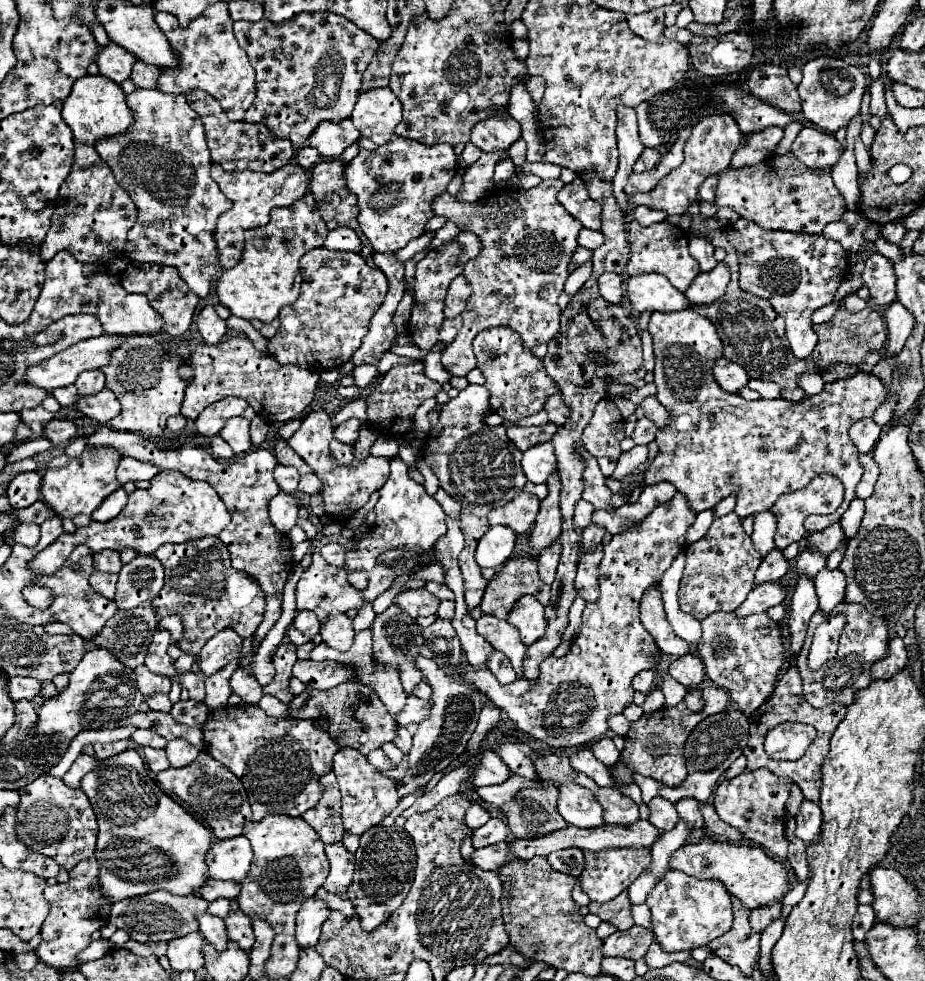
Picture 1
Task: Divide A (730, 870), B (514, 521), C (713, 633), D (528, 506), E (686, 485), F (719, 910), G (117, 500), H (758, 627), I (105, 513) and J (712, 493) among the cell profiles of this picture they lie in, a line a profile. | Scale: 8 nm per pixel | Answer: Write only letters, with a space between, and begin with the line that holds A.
A
B D
C H
E J
F
G I

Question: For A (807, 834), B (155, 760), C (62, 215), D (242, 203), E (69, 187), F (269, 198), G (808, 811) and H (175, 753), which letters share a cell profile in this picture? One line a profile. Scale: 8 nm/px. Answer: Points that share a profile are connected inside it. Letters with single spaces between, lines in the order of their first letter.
A G
B
C E
D F
H

